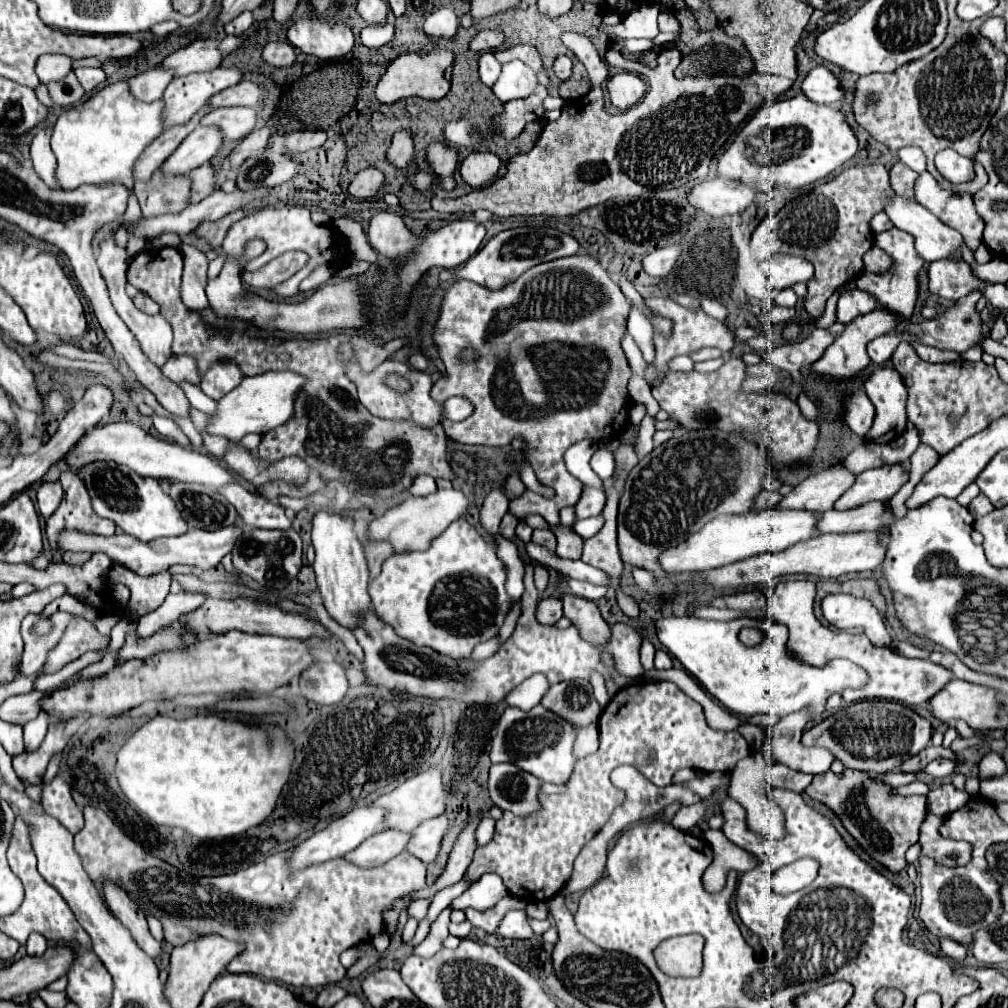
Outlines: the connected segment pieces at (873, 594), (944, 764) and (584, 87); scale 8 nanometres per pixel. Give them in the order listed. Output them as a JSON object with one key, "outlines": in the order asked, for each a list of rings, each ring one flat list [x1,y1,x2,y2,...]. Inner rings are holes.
{"outlines":[[[850,579,850,581,842,581,838,583,840,591,848,591,852,595,860,593,860,597,868,597,876,603,878,609,882,609,882,615,886,613,886,599,880,593,880,585,876,579]],[[936,759,936,761,932,761,930,767,924,769,924,773,930,773,934,777,946,777,954,771,954,767,956,767,956,763,952,759]],[[570,51,568,57,570,57,572,63,574,63,574,67,572,67,574,73,572,73,572,77,570,77,568,81,564,81,564,83,560,85,560,95,562,95,564,99,572,101,572,99,584,97,584,95,588,93,588,89,590,89,590,81,588,81,586,67,576,59,576,55,572,55,572,51]]]}

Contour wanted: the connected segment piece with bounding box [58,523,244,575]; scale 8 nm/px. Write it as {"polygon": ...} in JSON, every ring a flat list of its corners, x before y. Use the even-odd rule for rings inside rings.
{"polygon":[[236,523,232,527,224,527,220,531,202,531,202,529,190,529,184,535,178,537,164,537,154,539,150,543,142,543,126,533,116,533,112,537,98,537,98,535,86,535,86,533,62,533,60,547,64,551,90,551,90,553,106,553,114,563,126,565,138,575,154,575,160,571,166,571,170,565,184,563,194,565,198,569,212,569,220,563,224,555,228,555,236,543,236,539,242,535,242,525]]}

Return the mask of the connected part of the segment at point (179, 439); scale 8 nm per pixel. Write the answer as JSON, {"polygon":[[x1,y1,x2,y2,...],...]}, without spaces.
{"polygon":[[154,417,154,427,164,435,164,437,170,437,172,441,176,441,176,443,180,443,180,445,190,445,190,441,188,441,188,437,180,431,180,427,172,421,172,419,168,419,168,417]]}

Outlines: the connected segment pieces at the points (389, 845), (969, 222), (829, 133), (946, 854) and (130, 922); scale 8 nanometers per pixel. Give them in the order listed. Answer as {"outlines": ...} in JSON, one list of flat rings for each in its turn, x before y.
{"outlines":[[[386,829,386,831,376,833,374,837,366,839,358,849,350,851,346,855,346,859,354,861,356,865,362,865,362,867,382,865,388,859,392,859,392,857,400,855,402,851,406,851,406,845,408,845,410,839,412,839,412,833]],[[922,173,914,187,914,197,920,205,930,209,942,223,958,229,964,237,964,243,976,251,982,243,984,221,974,209,974,201,970,193,952,193,942,189,940,183,930,175]],[[806,95,766,103,744,125,730,149,718,161,718,173,750,181,768,197,776,187,796,189,838,171,858,151,858,139,842,111,820,105]],[[928,813,928,817,924,819,922,829,920,829,920,841,918,841,922,845,922,855,930,855,936,861,944,861,944,865,950,865,950,867,968,863,972,847,968,843,942,839,938,833,942,823,944,819,932,813]],[[104,885,104,895,110,911,132,933,138,947,144,949,146,955,156,959,162,953,162,943,156,941,148,931,148,921,142,909,138,909,138,905,134,905,134,901,130,901,130,897,122,893,122,889,114,889,114,885]]]}

